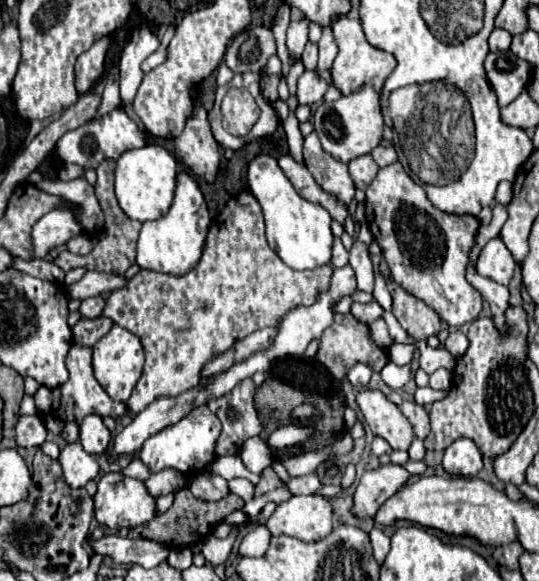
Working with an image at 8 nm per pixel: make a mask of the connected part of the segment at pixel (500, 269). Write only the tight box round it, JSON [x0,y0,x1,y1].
[477,236,515,286]

